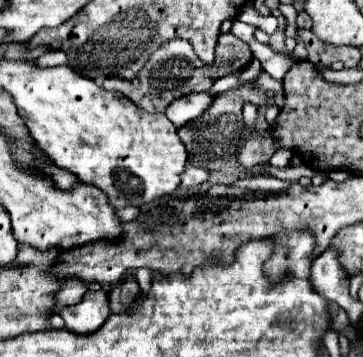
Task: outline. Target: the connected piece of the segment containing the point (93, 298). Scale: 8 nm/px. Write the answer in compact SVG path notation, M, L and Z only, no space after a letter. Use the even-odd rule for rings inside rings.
M87 290L77 306L67 306L59 314L65 320L67 330L75 334L91 334L93 330L101 328L107 316L111 314L107 292Z

